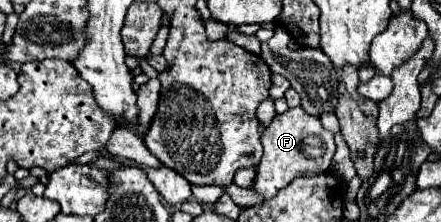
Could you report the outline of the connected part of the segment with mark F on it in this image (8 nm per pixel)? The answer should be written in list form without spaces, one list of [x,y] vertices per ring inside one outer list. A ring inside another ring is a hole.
[[[302,108],[286,110],[278,114],[272,124],[262,134],[264,156],[258,164],[258,174],[254,180],[254,190],[264,198],[274,198],[282,188],[286,188],[296,176],[310,176],[310,172],[326,172],[330,170],[332,156],[336,152],[334,136],[326,130],[318,116],[308,114]]]

